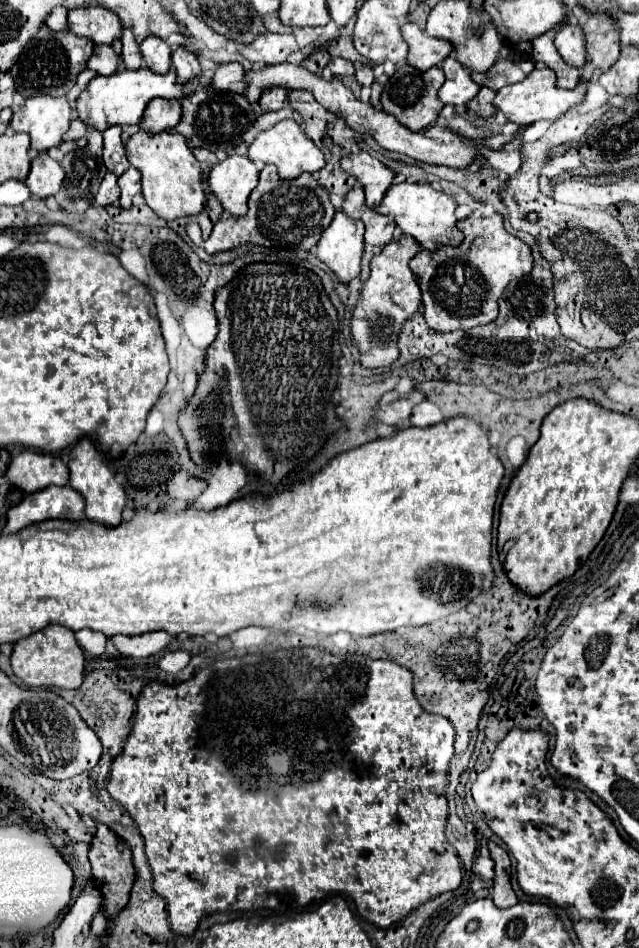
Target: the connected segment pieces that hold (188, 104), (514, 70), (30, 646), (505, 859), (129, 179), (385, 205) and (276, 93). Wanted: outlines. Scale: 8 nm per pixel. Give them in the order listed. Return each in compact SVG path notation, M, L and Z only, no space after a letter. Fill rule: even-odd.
M208 73L200 75L198 85L192 87L188 95L180 99L182 103L182 119L174 127L176 133L186 137L186 143L190 149L194 147L206 147L210 151L232 151L236 145L244 141L246 131L254 125L254 113L252 105L244 95L232 95L232 93L214 93L210 87L210 77ZM212 103L214 103L214 113L212 113Z
M500 59L496 63L496 67L492 67L492 71L488 73L470 73L474 82L480 87L490 87L494 91L498 91L500 87L504 85L510 85L510 83L516 83L516 81L522 81L526 75L508 59Z
M46 627L30 637L20 639L10 655L14 675L28 687L60 687L78 689L84 679L84 651L76 641L75 633L66 627Z
M492 841L488 843L488 849L490 849L490 855L496 863L492 899L498 907L512 907L518 903L518 899L516 899L516 893L514 893L512 883L510 883L510 857L502 847L498 847Z
M130 167L126 173L122 173L118 177L118 187L122 191L120 193L120 205L124 209L130 209L132 207L132 197L136 193L140 193L140 173L134 167Z
M420 183L390 185L390 189L386 191L376 211L382 215L392 215L400 231L414 237L424 251L432 253L432 251L438 251L442 245L458 247L462 243L462 233L456 229L454 199L432 185L420 185Z
M270 87L264 91L264 95L260 97L258 103L260 103L262 111L278 111L280 107L284 107L286 97L288 97L288 93L284 87Z

